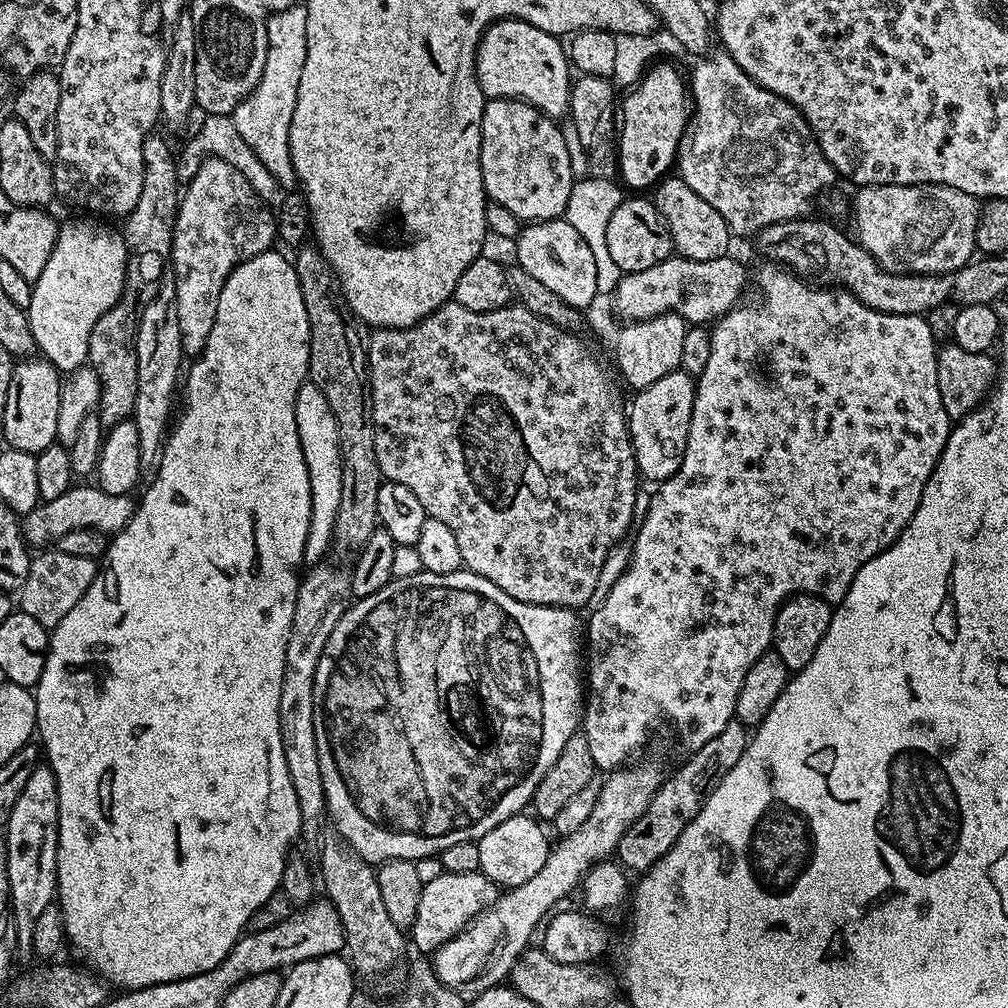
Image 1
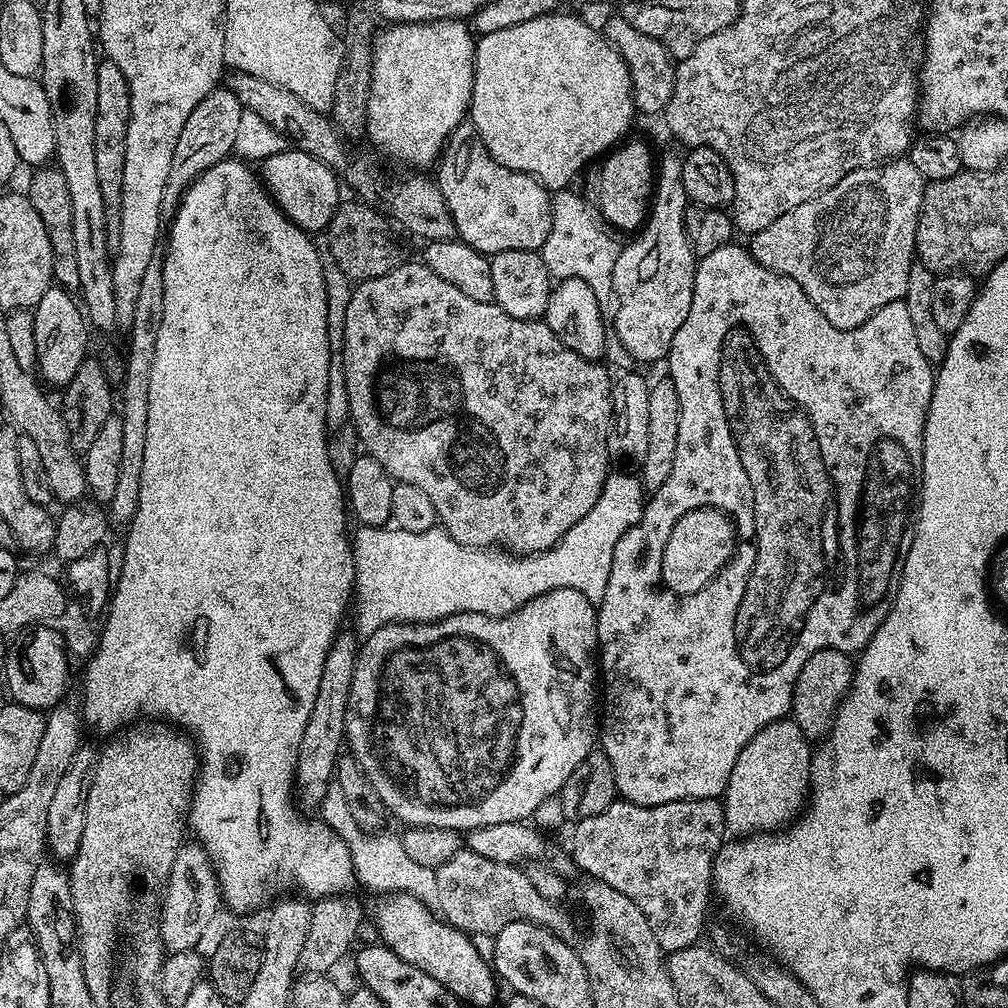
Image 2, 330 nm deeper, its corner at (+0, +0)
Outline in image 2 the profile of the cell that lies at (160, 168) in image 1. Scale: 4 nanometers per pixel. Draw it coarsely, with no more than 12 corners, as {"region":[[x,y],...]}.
{"region":[[101,59],[94,159],[108,247],[120,237],[130,90]]}

